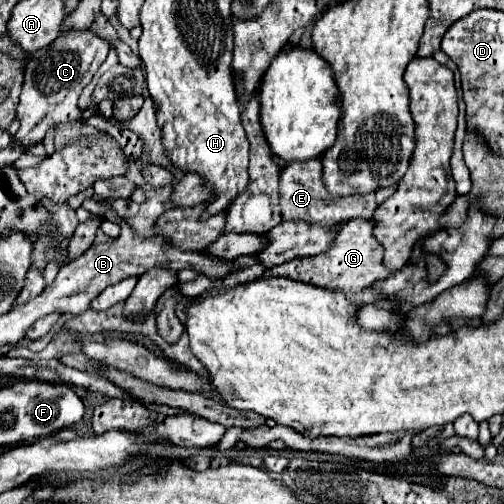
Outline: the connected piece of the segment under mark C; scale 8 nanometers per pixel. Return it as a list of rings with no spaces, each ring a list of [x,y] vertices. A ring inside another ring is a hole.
[[[73,29],[57,37],[49,47],[33,53],[25,69],[23,91],[19,95],[17,117],[21,121],[21,129],[15,133],[15,139],[23,145],[33,145],[39,143],[51,127],[77,121],[81,115],[77,99],[83,87],[93,79],[93,75],[105,61],[109,49],[111,45],[95,37],[91,31]]]

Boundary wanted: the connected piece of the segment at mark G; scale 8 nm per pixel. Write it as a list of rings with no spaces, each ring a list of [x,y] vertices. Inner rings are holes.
[[[349,219],[345,223],[341,223],[337,237],[333,241],[333,245],[315,255],[315,257],[303,257],[303,259],[293,259],[291,263],[273,267],[271,271],[265,271],[259,279],[271,279],[271,277],[291,277],[295,281],[303,281],[303,283],[311,283],[315,287],[323,287],[323,289],[339,289],[347,295],[347,299],[351,299],[355,305],[367,305],[367,303],[375,303],[379,299],[383,299],[383,295],[377,295],[377,291],[373,291],[373,283],[387,277],[387,269],[383,267],[383,247],[379,245],[379,241],[373,237],[373,221],[367,219]]]

